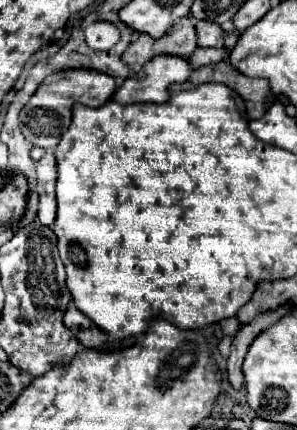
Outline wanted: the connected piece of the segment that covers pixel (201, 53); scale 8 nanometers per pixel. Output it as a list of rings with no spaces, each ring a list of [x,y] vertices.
[[[196,48],[194,54],[188,58],[190,64],[194,68],[200,68],[200,66],[206,66],[206,64],[214,64],[214,62],[220,62],[224,60],[224,56],[228,56],[230,50],[228,48]]]

